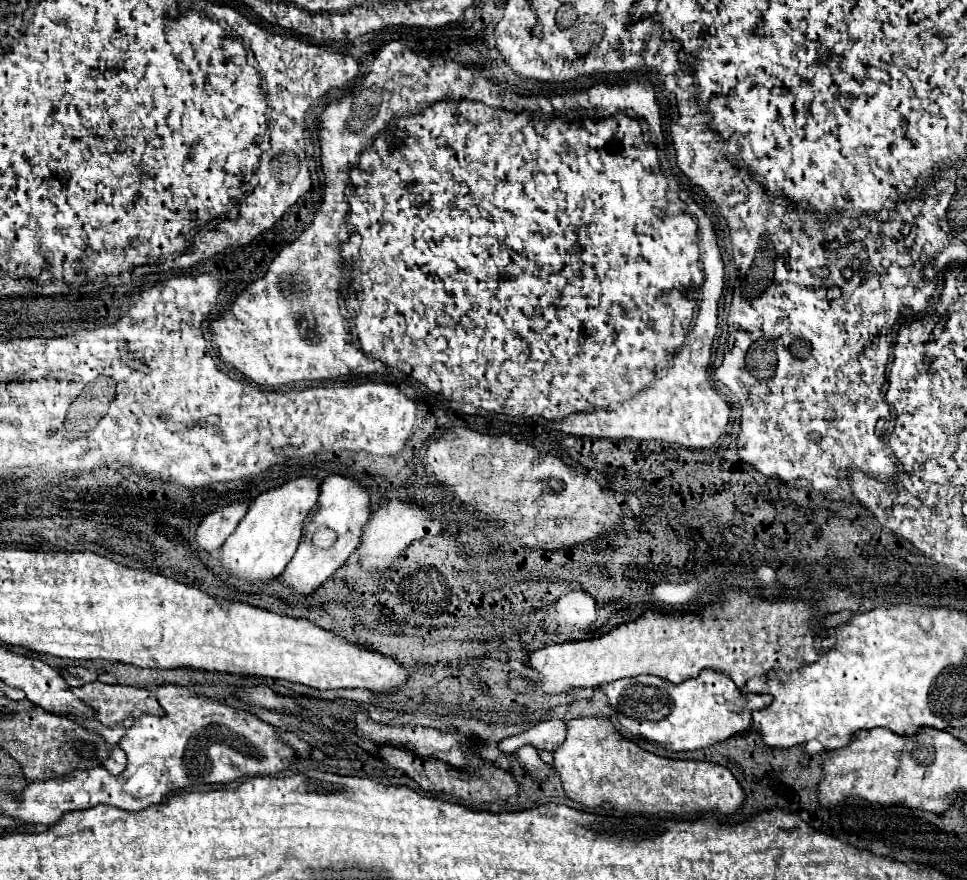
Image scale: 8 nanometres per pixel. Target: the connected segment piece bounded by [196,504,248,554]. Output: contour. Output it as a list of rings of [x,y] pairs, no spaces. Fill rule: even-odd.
[[[232,504],[208,514],[196,530],[196,544],[206,554],[218,550],[224,544],[224,540],[234,532],[246,510],[246,504]]]

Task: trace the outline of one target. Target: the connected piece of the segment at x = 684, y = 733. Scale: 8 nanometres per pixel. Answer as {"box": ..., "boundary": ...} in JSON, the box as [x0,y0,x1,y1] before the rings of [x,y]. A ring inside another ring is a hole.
{"box":[604,670,772,750],"boundary":[[[702,670],[696,678],[688,678],[682,684],[670,684],[658,676],[636,676],[610,682],[604,686],[610,708],[620,716],[620,724],[636,738],[644,738],[652,744],[660,744],[668,750],[700,750],[716,742],[722,742],[734,734],[746,732],[750,726],[750,714],[766,708],[772,698],[768,694],[742,694],[740,688],[722,672]]]}

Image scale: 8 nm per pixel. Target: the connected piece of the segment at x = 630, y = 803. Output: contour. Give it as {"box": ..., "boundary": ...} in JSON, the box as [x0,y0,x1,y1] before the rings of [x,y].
{"box":[554,718,746,816],"boundary":[[[578,718],[570,720],[568,736],[564,744],[554,750],[554,768],[562,776],[566,794],[584,804],[584,806],[602,806],[604,802],[612,804],[614,810],[632,812],[632,814],[656,814],[668,812],[674,816],[698,814],[698,816],[732,816],[742,808],[746,794],[734,774],[712,762],[694,762],[694,760],[670,760],[656,754],[650,754],[636,746],[634,742],[620,736],[608,718]]]}

